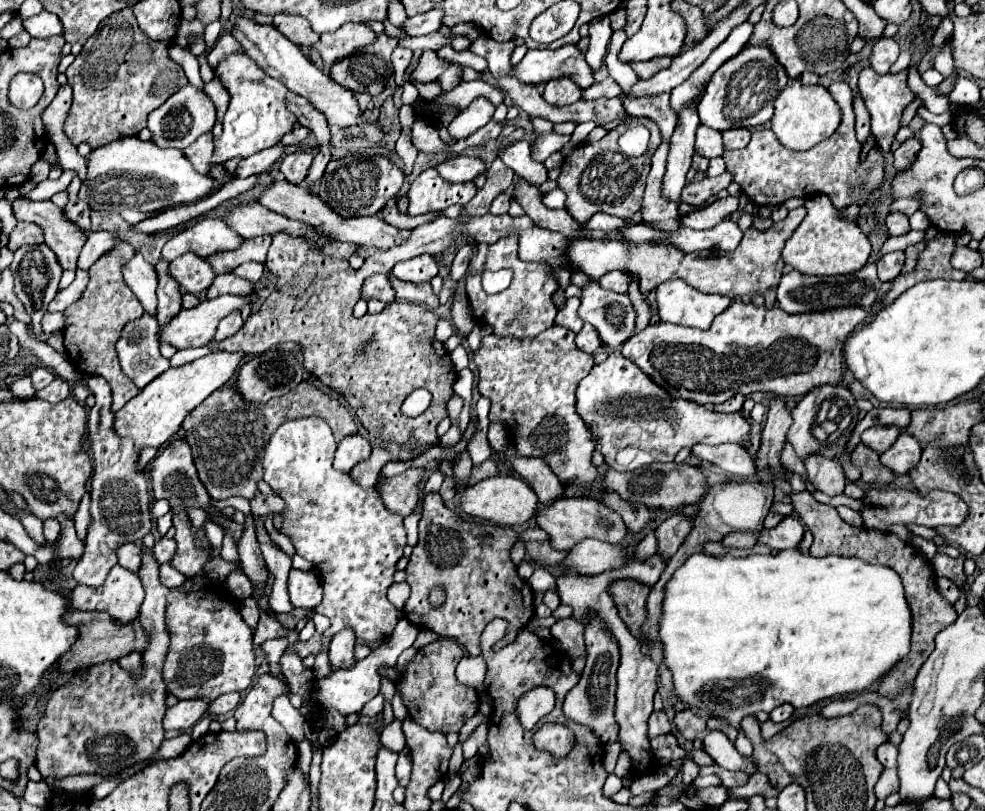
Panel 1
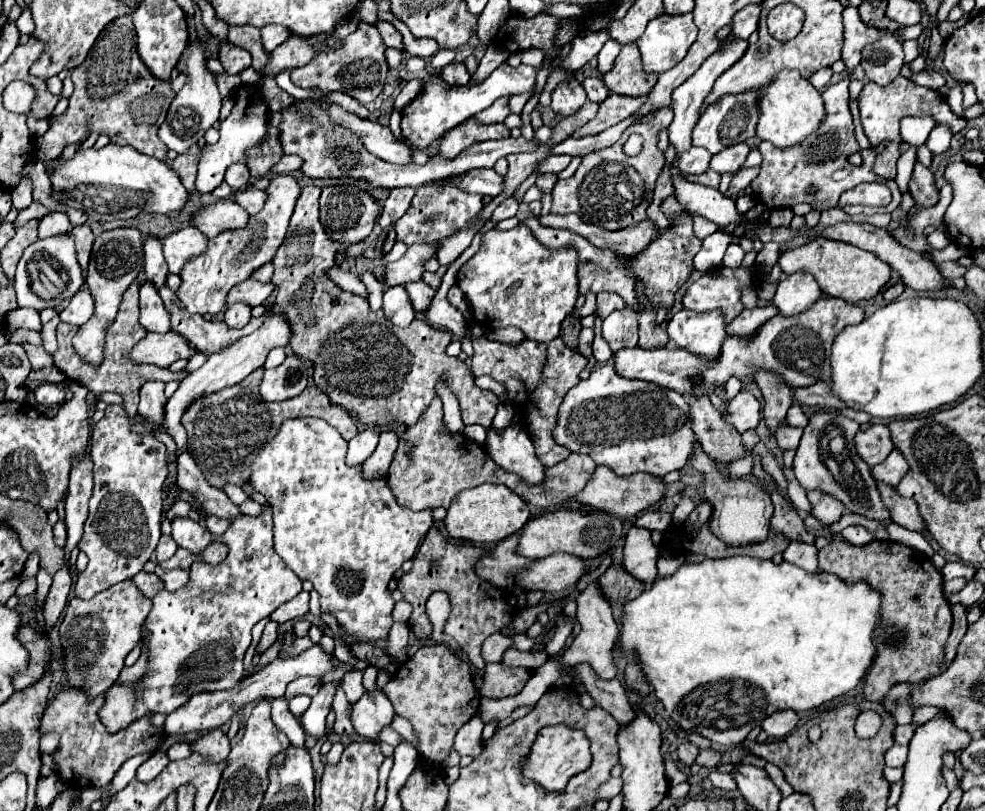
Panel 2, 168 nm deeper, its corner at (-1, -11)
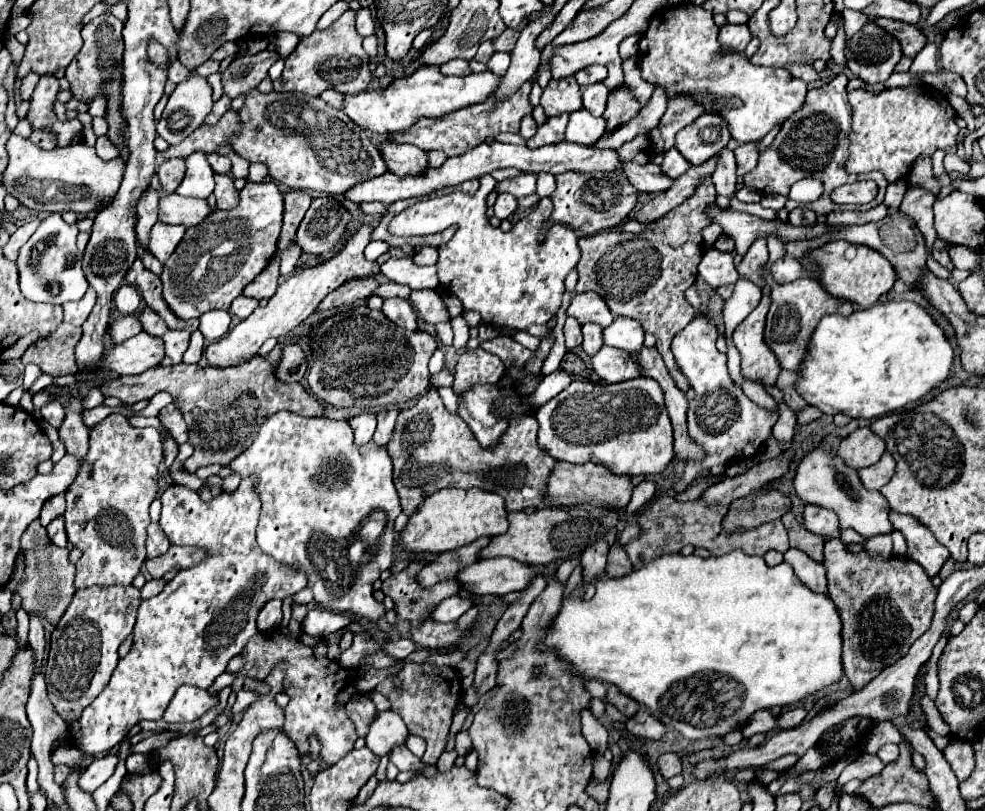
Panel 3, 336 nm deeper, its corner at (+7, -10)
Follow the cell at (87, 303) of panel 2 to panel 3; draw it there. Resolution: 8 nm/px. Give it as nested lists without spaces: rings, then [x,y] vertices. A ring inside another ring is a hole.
[[[87,289],[87,293],[73,303],[63,303],[63,311],[65,311],[65,321],[73,323],[73,325],[83,325],[83,321],[89,317],[91,309],[95,305],[95,291]]]

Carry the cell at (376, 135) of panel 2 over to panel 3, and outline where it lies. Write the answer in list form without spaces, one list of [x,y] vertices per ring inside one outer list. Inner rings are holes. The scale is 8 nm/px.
[[[385,139],[377,149],[381,151],[387,169],[399,177],[419,175],[423,169],[427,169],[427,153],[419,147]]]

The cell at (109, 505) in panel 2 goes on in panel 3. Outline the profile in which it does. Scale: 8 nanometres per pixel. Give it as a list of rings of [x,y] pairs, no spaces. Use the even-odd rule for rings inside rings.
[[[111,413],[101,423],[91,429],[89,439],[89,453],[87,461],[81,467],[81,473],[71,483],[67,497],[67,511],[65,511],[65,527],[67,539],[73,547],[81,549],[83,555],[77,561],[77,575],[75,587],[93,587],[93,585],[129,585],[133,577],[141,571],[145,561],[145,539],[147,539],[147,525],[149,519],[149,505],[157,497],[157,479],[159,479],[159,463],[163,459],[161,449],[161,435],[157,429],[147,427],[139,429],[129,425],[129,419],[121,413]]]

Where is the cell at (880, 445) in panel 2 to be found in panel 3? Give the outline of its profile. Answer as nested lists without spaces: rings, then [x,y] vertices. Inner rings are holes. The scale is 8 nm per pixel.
[[[859,427],[845,439],[841,439],[837,455],[845,459],[849,467],[863,469],[881,459],[885,451],[885,441],[877,437],[869,427]]]

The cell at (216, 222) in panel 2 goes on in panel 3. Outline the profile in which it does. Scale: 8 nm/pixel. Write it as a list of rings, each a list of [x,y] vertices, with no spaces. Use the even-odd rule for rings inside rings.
[[[177,193],[167,195],[159,201],[159,221],[171,223],[171,225],[185,225],[195,227],[201,223],[213,209],[205,199],[193,199],[183,197]]]

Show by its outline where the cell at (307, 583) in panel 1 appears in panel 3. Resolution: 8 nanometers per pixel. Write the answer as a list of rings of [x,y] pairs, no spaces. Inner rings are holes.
[[[273,599],[273,601],[269,601],[269,603],[261,609],[261,613],[259,613],[259,617],[257,617],[257,627],[259,627],[259,631],[273,631],[273,627],[279,627],[279,623],[281,623],[281,619],[283,619],[281,605],[283,605],[281,599]]]

